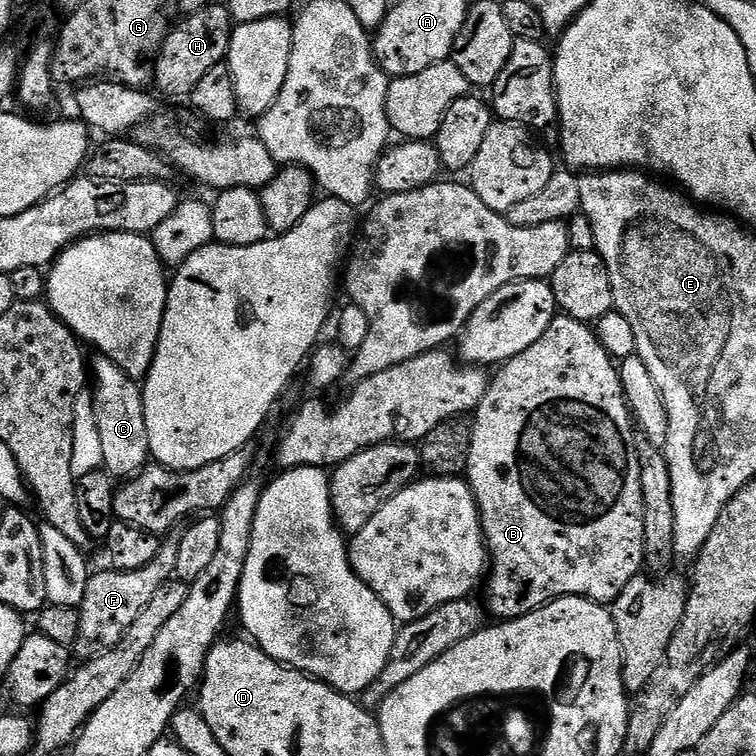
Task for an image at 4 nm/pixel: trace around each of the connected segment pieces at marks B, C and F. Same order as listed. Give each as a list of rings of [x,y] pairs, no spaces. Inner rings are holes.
[[[560,314],[553,320],[546,334],[542,334],[542,338],[538,338],[538,342],[530,346],[530,350],[522,350],[522,354],[518,354],[513,360],[499,365],[497,372],[500,373],[491,377],[488,393],[484,395],[474,413],[466,471],[467,482],[472,487],[476,504],[480,507],[484,543],[487,544],[490,553],[490,571],[486,576],[487,611],[491,615],[493,612],[501,621],[516,620],[527,612],[533,612],[534,609],[563,596],[581,596],[587,600],[594,600],[598,604],[611,605],[612,601],[618,598],[618,594],[622,594],[622,590],[630,586],[632,579],[641,575],[644,568],[644,543],[642,542],[644,503],[642,502],[640,455],[636,452],[638,436],[634,431],[634,417],[628,403],[624,401],[617,361],[605,350],[595,331],[585,321]]]
[[[97,355],[95,359],[90,364],[90,395],[94,406],[94,422],[98,422],[98,439],[102,441],[102,468],[113,481],[131,480],[150,463],[144,394],[141,385],[110,358]]]
[[[172,534],[161,543],[154,562],[142,570],[130,572],[93,571],[86,582],[86,598],[80,603],[80,636],[76,639],[74,652],[81,661],[93,660],[111,648],[116,648],[118,642],[134,626],[138,614],[150,606],[150,598],[162,590],[162,586],[173,579],[178,566],[178,542],[179,535]]]

